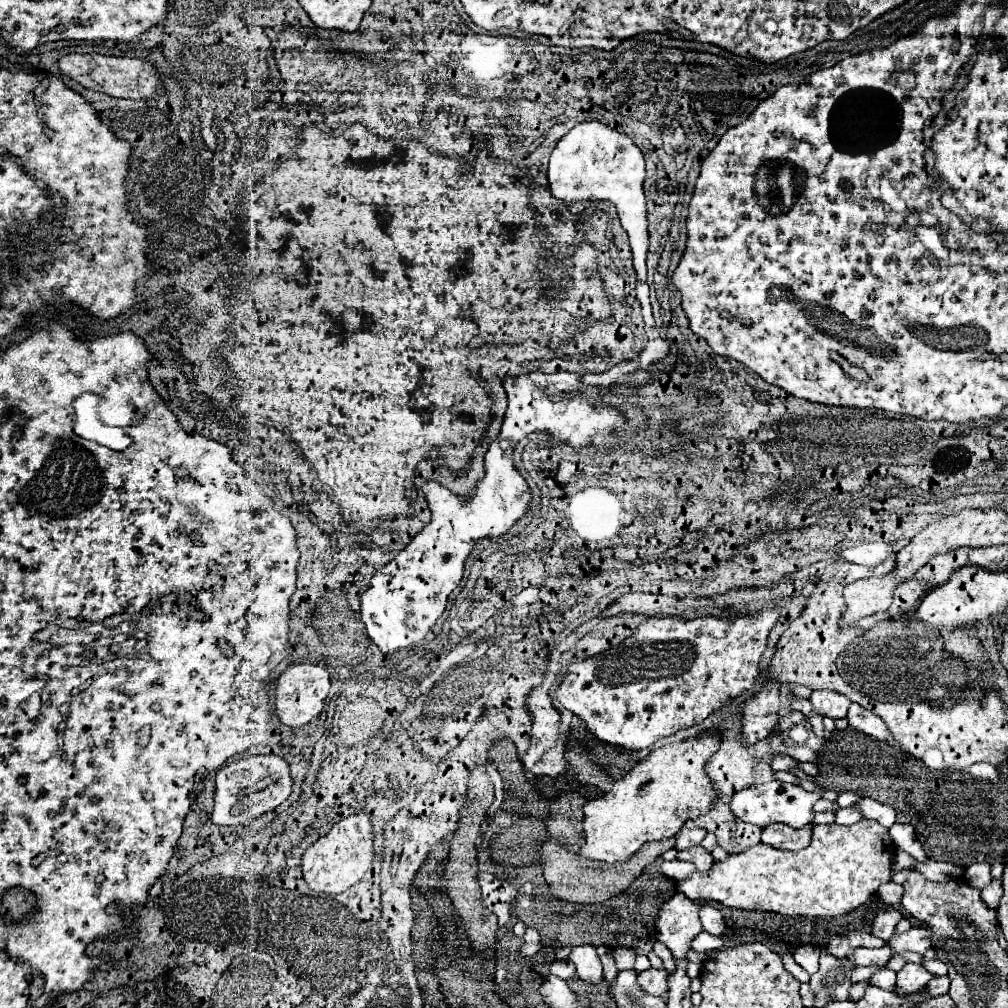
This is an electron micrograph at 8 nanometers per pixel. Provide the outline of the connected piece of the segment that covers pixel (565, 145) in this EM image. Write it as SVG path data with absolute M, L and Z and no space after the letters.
M600 121L578 123L570 133L566 133L552 151L548 165L550 191L556 199L568 203L580 199L606 199L616 205L622 227L630 237L630 249L636 257L648 249L646 199L642 189L644 173L644 155L634 141L626 133L618 133Z

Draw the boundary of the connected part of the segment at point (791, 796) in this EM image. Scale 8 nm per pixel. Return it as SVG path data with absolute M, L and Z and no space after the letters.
M770 781L770 783L752 785L752 787L736 793L730 801L730 809L738 819L760 825L760 827L766 827L772 823L786 823L792 827L804 827L804 825L812 825L814 815L816 815L814 804L818 799L820 799L818 792L804 791L800 785Z

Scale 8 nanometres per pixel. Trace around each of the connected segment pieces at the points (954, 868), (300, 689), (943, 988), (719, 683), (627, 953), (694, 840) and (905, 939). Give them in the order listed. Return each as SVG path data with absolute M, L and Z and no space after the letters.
M926 857L924 861L914 859L914 869L920 871L930 881L950 881L950 879L960 879L964 875L962 867L952 863L942 863L930 857Z
M280 663L276 667L276 669L279 669L279 673L273 674L273 701L270 701L270 705L272 705L274 714L276 711L278 719L284 725L302 727L308 721L312 721L316 715L320 715L320 711L324 707L324 699L326 699L326 695L330 691L330 677L328 677L328 671L324 667L320 667L320 665L300 663L300 665L290 665L288 669L286 667L285 664Z
M944 975L944 977L934 977L928 985L926 985L926 989L928 989L928 997L936 997L936 995L944 995L944 993L948 993L948 985L950 985L950 981L948 981L948 977Z
M760 611L738 619L704 617L684 621L678 617L650 617L624 645L608 649L608 653L600 653L600 657L572 663L556 695L562 705L572 705L572 713L580 717L600 741L628 749L648 749L658 739L704 721L712 711L752 687L760 677L758 663L776 619L778 611Z
M616 947L614 949L614 959L616 959L618 971L628 971L628 969L634 969L636 953L630 947Z
M684 825L682 833L676 835L676 849L682 851L682 849L690 849L694 845L700 845L702 839L706 837L708 831L700 829L700 827L694 827L694 825Z
M918 925L918 927L912 927L906 933L892 935L888 943L892 947L892 953L900 953L900 951L924 953L926 949L932 947L932 931L926 925Z

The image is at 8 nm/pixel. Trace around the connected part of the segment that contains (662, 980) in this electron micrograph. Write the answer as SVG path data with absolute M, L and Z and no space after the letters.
M648 969L644 973L638 975L638 985L644 993L650 993L654 997L660 997L668 991L666 987L666 977L668 977L668 971L666 969Z

